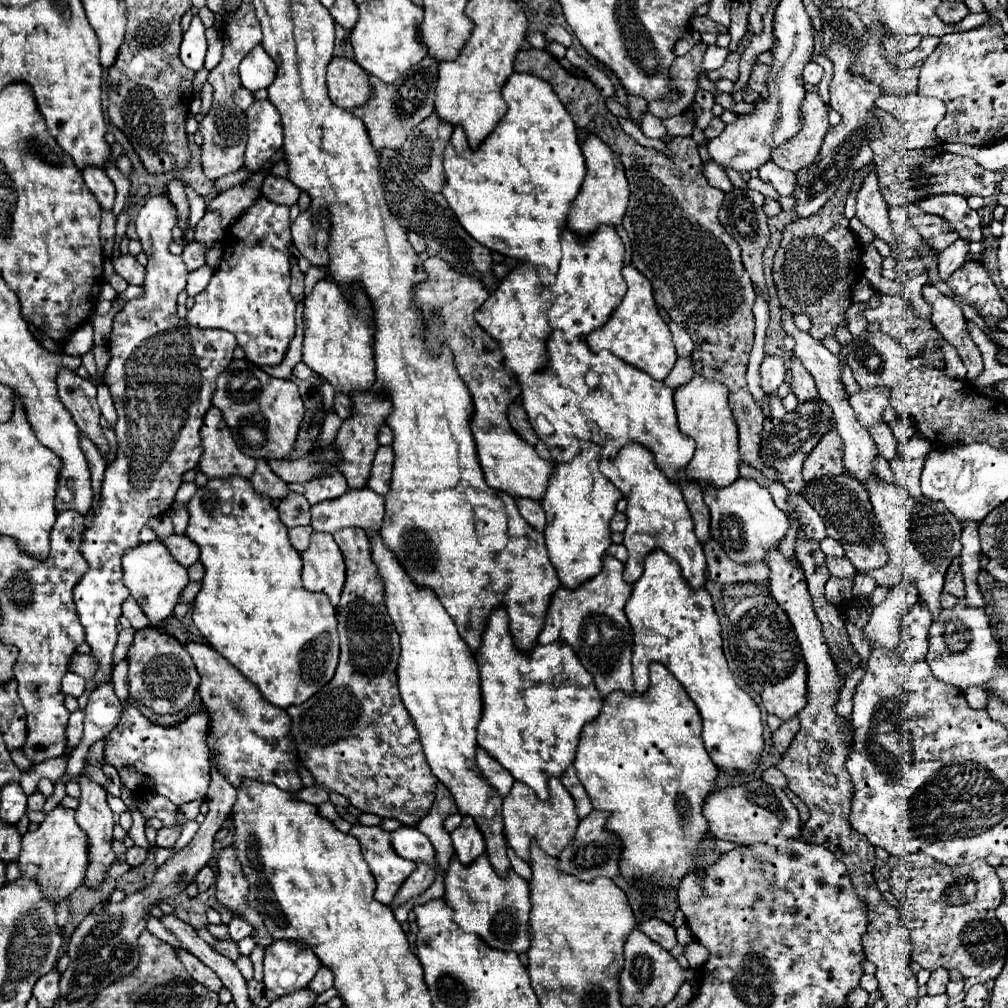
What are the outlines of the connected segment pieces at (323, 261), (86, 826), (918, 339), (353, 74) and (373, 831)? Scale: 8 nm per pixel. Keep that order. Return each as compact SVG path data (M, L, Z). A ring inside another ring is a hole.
M302 212L296 222L292 224L292 242L298 248L298 252L310 260L310 264L326 268L328 266L328 218L320 216L316 222L312 218L312 212Z
M82 776L80 788L82 788L82 798L80 804L76 808L76 824L88 834L88 872L84 878L84 886L98 890L100 884L106 880L106 872L110 870L110 866L116 862L116 854L112 850L112 828L114 828L114 820L112 820L112 810L106 802L106 792L102 786L98 786L96 782L92 782L90 778Z
M880 296L880 304L866 308L864 316L868 322L880 322L880 330L898 340L910 356L916 356L924 344L938 346L938 330L930 322L916 318L908 302L900 296Z
M334 58L328 64L328 96L344 110L362 106L364 100L370 98L368 74L364 74L354 60Z
M354 824L348 834L358 838L364 860L376 878L374 898L390 906L402 882L416 870L416 864L396 856L394 848L390 848L390 832L384 832L380 826Z

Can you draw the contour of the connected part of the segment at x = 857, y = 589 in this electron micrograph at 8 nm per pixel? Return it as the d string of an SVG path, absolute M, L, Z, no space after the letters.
M856 576L854 578L854 586L852 586L852 598L854 600L870 598L874 588L876 588L876 582L870 580L870 576Z

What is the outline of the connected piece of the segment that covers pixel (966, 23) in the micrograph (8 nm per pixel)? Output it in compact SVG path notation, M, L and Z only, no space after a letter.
M980 12L980 14L968 14L960 24L956 24L956 32L966 32L966 30L972 30L972 28L978 28L982 24L986 24L990 20L990 16L986 12Z

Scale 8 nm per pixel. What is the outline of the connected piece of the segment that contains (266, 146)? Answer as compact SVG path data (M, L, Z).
M260 100L246 110L246 122L248 122L248 146L244 166L248 170L260 170L260 166L278 148L282 148L280 116L268 100Z

